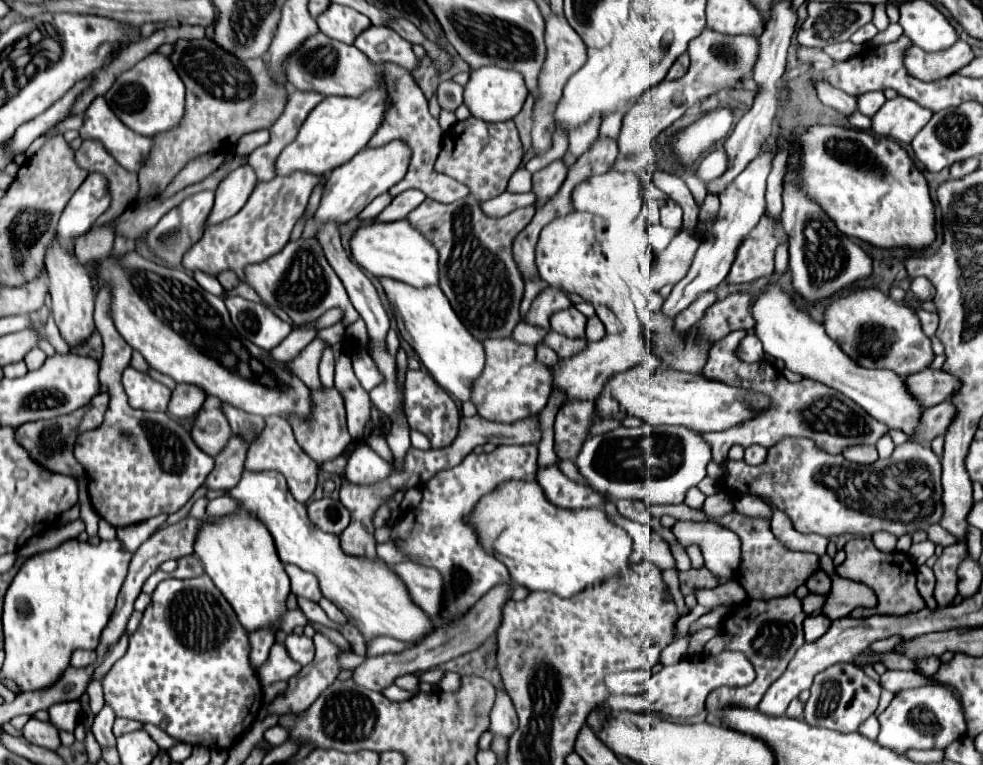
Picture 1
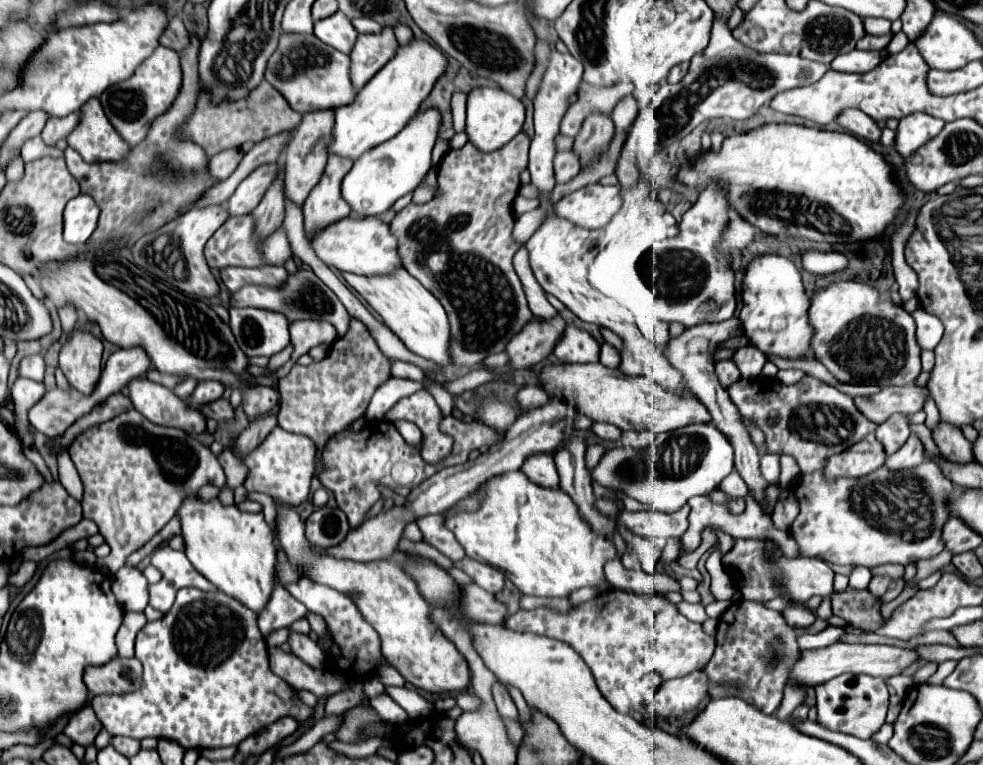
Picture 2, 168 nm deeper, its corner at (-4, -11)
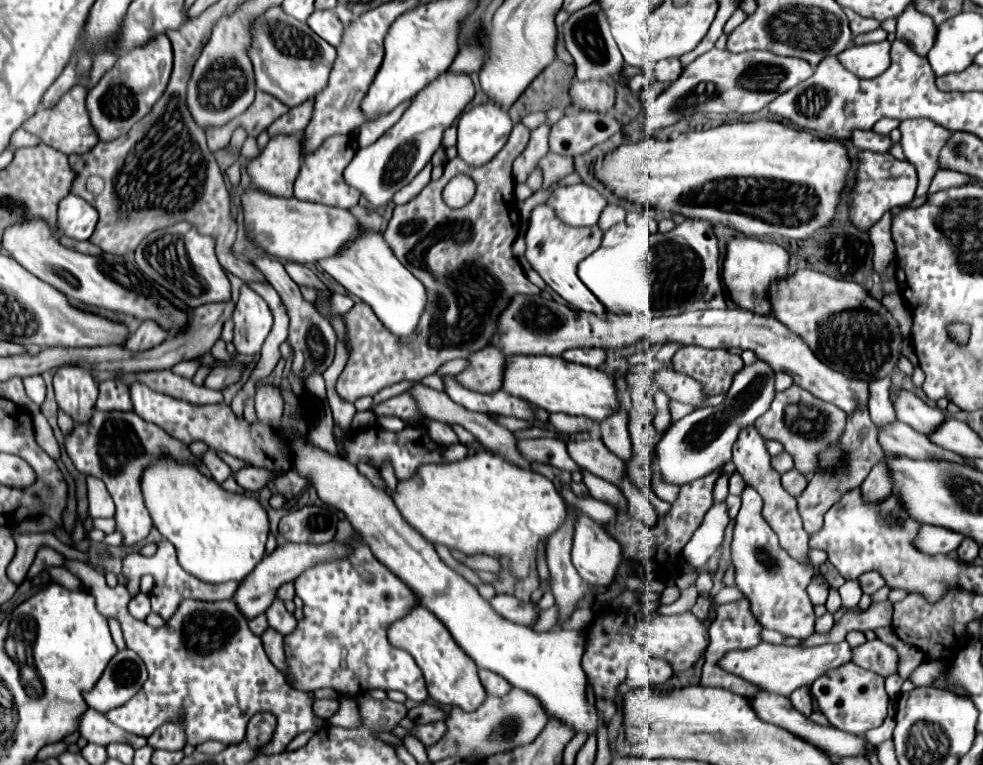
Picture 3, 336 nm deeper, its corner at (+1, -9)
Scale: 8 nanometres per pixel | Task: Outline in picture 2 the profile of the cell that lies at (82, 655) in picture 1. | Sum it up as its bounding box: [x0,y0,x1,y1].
[85,657,143,695]

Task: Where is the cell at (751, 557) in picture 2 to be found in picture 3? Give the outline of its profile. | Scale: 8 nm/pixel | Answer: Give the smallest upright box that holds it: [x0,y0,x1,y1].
[808,577,828,605]

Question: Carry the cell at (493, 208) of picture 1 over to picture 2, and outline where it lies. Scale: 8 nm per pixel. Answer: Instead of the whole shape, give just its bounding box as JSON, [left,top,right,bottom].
[513,197,539,215]

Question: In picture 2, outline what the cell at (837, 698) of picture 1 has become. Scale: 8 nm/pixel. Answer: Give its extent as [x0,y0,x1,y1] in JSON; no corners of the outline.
[815,675,889,739]

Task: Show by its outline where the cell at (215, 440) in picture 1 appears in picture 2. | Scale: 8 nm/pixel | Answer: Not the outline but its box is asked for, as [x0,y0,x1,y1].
[219,447,247,489]

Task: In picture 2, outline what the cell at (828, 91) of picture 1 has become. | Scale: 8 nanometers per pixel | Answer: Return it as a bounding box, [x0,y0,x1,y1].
[837,109,881,143]

